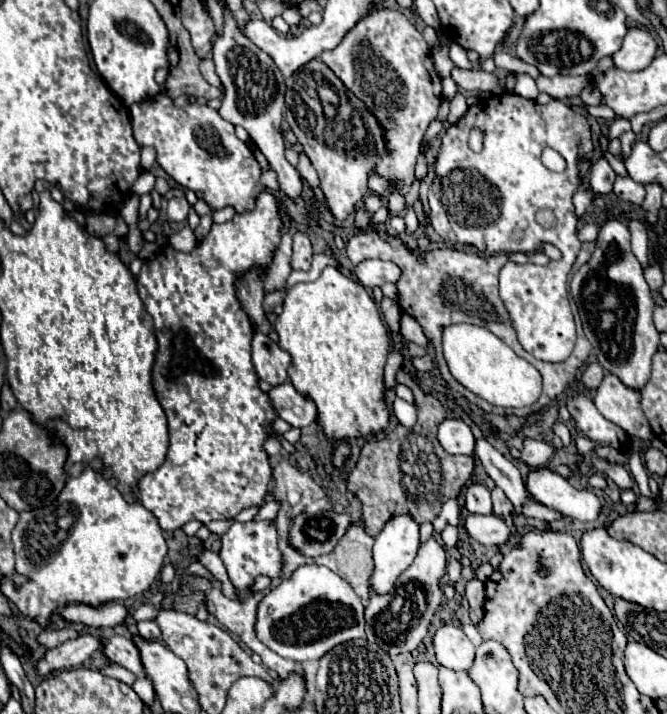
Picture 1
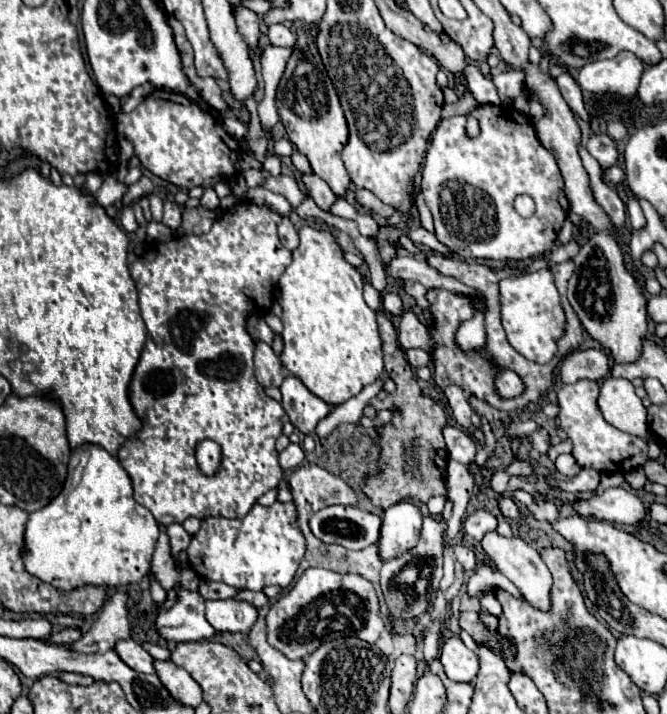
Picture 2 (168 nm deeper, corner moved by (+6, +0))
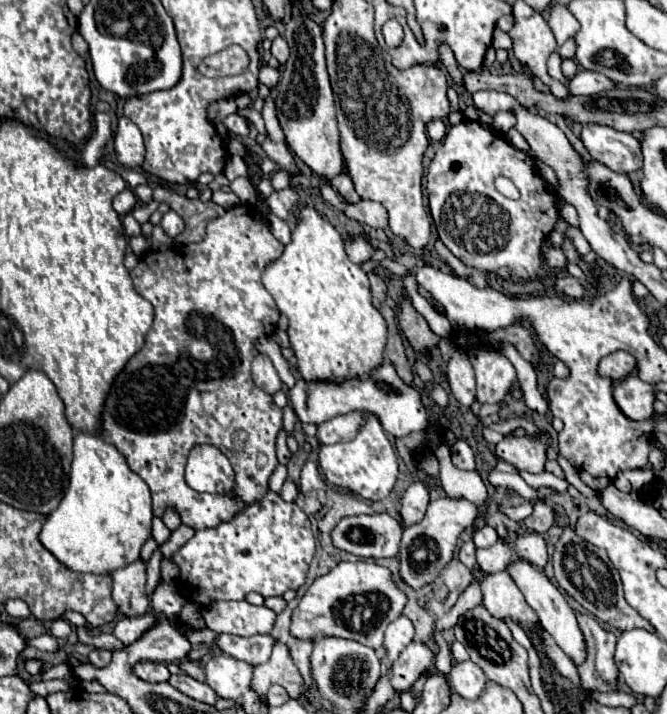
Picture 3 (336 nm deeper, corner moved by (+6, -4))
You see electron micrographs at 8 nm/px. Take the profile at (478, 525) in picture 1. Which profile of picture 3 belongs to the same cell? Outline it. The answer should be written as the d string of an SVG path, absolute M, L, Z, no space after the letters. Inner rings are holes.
M511 562L507 570L509 570L511 578L517 582L517 586L519 586L521 594L525 596L527 604L537 612L541 626L553 636L553 640L557 642L557 646L573 660L575 666L583 664L585 662L585 656L587 656L583 632L581 632L581 628L577 624L577 618L575 618L573 608L565 600L565 596L549 582L549 578L541 570L533 570L533 566L529 566L527 562Z

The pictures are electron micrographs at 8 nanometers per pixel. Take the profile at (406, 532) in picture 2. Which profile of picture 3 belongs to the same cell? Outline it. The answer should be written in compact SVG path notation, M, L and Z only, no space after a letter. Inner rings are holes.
M415 480L403 494L401 500L401 518L403 518L403 526L421 522L421 518L425 516L427 504L429 504L429 486L425 480Z

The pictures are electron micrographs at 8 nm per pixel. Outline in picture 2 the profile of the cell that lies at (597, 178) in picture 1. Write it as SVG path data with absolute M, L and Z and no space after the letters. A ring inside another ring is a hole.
M593 134L587 144L587 152L599 162L601 170L607 170L617 162L617 148L615 142L605 134Z

